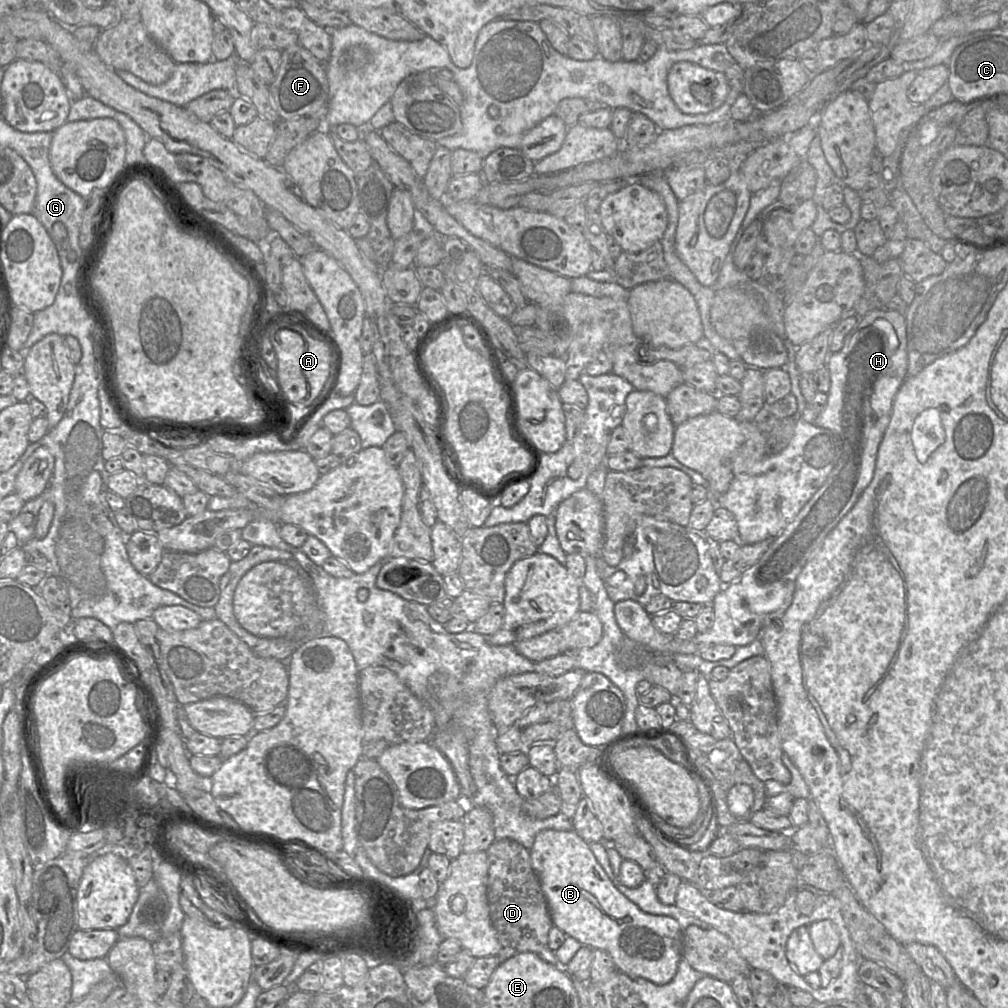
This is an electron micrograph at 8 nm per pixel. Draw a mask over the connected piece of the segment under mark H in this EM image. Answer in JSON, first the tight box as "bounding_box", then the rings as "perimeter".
{"bounding_box":[614,309,908,656],"perimeter":[[[875,309],[868,312],[859,319],[857,326],[846,338],[843,347],[830,354],[826,365],[831,377],[831,387],[827,392],[827,405],[810,423],[827,428],[840,436],[842,440],[840,458],[823,485],[803,506],[793,521],[773,537],[759,561],[746,570],[737,581],[724,584],[723,589],[715,596],[711,604],[715,615],[711,629],[706,633],[698,632],[690,640],[680,640],[674,635],[660,632],[652,623],[652,616],[639,603],[633,600],[623,600],[615,603],[614,615],[618,626],[628,639],[654,653],[670,656],[696,654],[717,644],[729,644],[735,647],[746,646],[759,639],[762,629],[787,610],[791,605],[796,579],[801,570],[816,553],[831,530],[856,505],[872,480],[878,448],[890,421],[894,398],[907,377],[908,351],[904,314],[887,309]]]}

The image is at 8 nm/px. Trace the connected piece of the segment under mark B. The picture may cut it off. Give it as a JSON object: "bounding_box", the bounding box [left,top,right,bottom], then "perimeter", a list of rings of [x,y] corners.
{"bounding_box":[530,830,682,985],"perimeter":[[[543,830],[537,834],[530,859],[547,901],[553,925],[582,945],[607,952],[618,971],[632,978],[643,978],[657,985],[668,984],[675,977],[682,958],[682,931],[678,921],[669,916],[643,912],[622,894],[597,861],[589,843],[575,831]]]}

